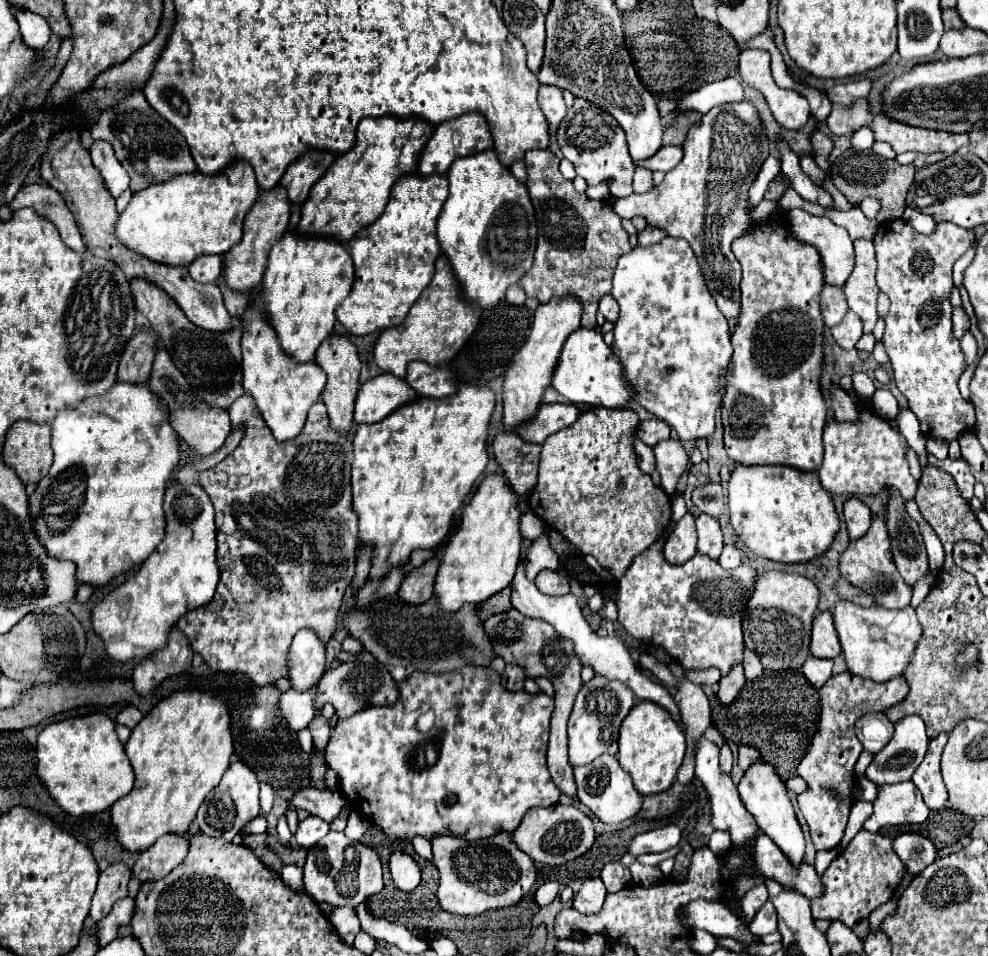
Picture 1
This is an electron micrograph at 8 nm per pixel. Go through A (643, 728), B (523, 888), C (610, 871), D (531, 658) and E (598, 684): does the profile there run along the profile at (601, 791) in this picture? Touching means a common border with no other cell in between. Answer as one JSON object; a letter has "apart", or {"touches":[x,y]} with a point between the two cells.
{"A":{"touches":[629,775]},"B":"apart","C":"apart","D":{"touches":[574,781]},"E":{"touches":[595,758]}}

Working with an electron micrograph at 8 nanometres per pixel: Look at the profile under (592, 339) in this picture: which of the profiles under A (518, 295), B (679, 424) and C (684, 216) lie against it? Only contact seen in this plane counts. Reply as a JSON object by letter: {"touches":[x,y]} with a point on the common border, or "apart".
{"A":"apart","B":{"touches":[620,372]},"C":"apart"}

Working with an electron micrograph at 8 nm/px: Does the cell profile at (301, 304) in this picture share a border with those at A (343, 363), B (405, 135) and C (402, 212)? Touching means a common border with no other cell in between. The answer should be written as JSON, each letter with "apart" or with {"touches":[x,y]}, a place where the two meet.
{"A":{"touches":[321,342]},"B":{"touches":[321,236]},"C":{"touches":[352,283]}}

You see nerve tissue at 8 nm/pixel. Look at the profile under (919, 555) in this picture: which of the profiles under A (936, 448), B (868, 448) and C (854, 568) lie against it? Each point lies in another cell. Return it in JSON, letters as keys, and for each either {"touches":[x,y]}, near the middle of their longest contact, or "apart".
{"A":"apart","B":{"touches":[898,490]},"C":{"touches":[893,556]}}

